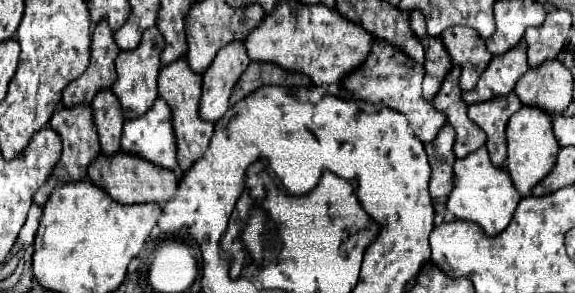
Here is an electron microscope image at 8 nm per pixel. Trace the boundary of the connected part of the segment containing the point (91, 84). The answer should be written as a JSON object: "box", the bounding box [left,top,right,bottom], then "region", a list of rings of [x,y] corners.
{"box":[62,20,120,108],"region":[[[102,20],[102,24],[96,24],[92,32],[92,64],[78,80],[68,84],[62,92],[62,104],[68,108],[74,104],[92,102],[98,90],[110,86],[116,80],[114,60],[118,52],[120,48],[112,38],[112,30],[106,20]]]}

